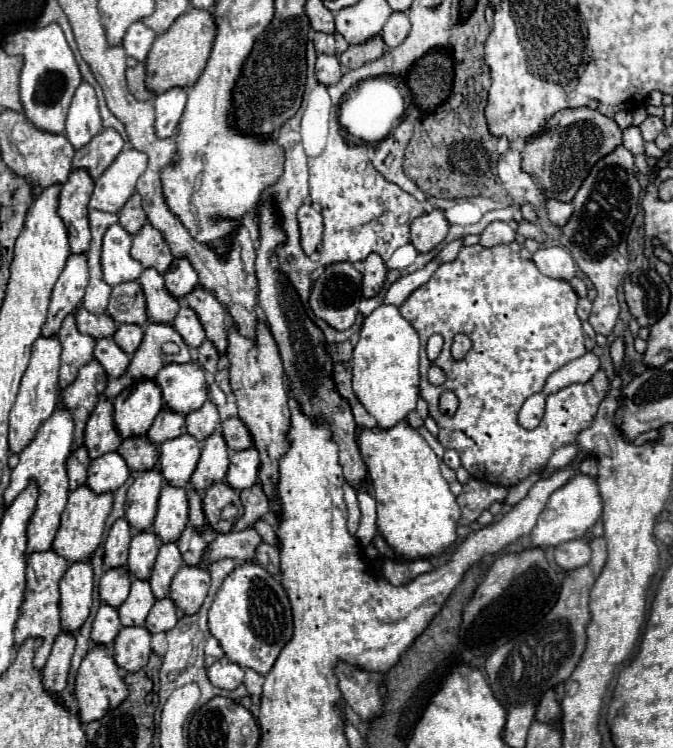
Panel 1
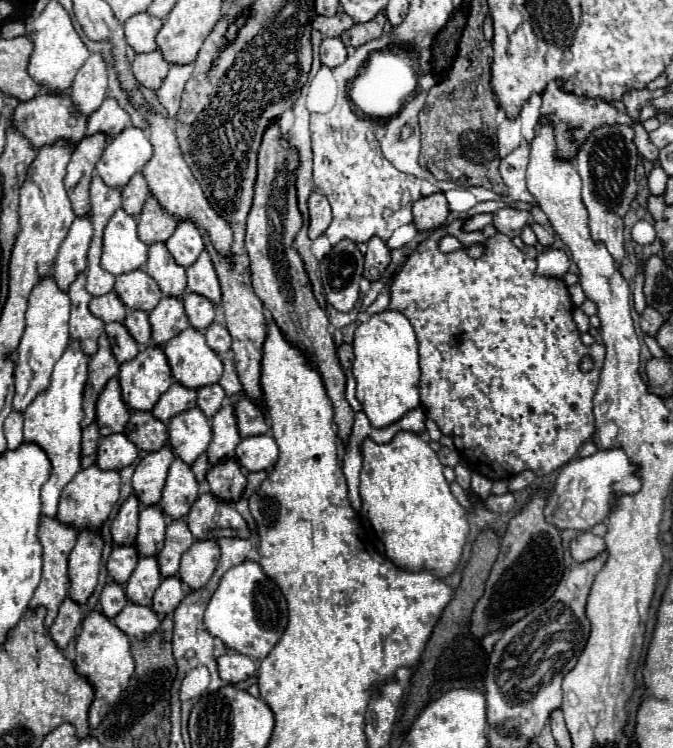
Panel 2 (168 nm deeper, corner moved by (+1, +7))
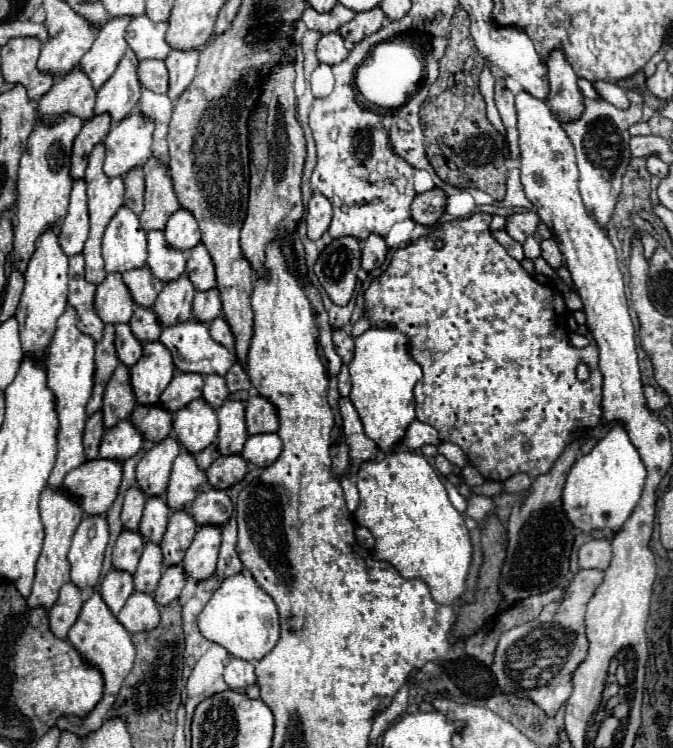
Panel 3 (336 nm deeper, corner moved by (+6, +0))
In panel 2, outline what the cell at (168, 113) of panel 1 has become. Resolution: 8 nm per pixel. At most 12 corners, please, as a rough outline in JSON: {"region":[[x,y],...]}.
{"region":[[192,64],[170,66],[156,100],[172,120],[180,108]]}

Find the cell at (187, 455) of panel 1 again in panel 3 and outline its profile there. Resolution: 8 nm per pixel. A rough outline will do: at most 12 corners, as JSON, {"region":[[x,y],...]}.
{"region":[[203,397],[175,413],[189,453],[217,439],[217,411]]}

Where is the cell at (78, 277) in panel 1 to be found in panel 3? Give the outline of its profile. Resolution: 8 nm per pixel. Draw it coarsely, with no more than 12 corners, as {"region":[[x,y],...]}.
{"region":[[77,179],[59,223],[67,255],[83,251],[89,235],[87,183]]}

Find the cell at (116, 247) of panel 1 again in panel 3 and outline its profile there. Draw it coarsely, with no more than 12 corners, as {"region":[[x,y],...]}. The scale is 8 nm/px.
{"region":[[121,207],[103,235],[107,273],[147,263],[147,231]]}

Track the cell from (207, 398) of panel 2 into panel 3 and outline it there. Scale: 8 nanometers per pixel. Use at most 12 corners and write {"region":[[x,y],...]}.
{"region":[[207,375],[203,399],[219,409],[227,397],[225,377]]}

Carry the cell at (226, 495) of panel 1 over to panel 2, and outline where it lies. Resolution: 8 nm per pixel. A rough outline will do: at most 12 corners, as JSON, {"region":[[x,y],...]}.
{"region":[[236,460],[212,466],[206,474],[210,492],[236,502],[246,478]]}

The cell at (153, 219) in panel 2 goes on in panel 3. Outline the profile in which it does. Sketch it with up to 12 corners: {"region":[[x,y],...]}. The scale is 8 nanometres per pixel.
{"region":[[151,157],[145,171],[141,227],[163,231],[181,205],[169,169]]}

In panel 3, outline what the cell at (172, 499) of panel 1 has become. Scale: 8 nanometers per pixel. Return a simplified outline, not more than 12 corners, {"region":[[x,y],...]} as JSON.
{"region":[[195,455],[173,463],[167,505],[187,507],[211,485]]}

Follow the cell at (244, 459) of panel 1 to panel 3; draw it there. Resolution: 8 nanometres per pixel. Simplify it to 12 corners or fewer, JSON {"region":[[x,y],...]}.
{"region":[[277,433],[249,435],[241,455],[269,467],[281,453]]}

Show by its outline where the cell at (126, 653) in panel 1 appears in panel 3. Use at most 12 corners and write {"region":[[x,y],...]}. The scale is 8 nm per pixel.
{"region":[[135,591],[117,619],[129,633],[151,631],[159,605],[151,593]]}

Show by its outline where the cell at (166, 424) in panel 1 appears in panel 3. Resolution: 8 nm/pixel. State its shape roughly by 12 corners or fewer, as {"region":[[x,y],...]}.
{"region":[[177,371],[161,405],[177,411],[199,399],[203,375]]}

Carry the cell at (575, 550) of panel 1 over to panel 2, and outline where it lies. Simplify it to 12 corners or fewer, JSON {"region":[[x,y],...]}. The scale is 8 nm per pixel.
{"region":[[580,532],[570,542],[574,562],[586,562],[606,548],[604,538]]}

